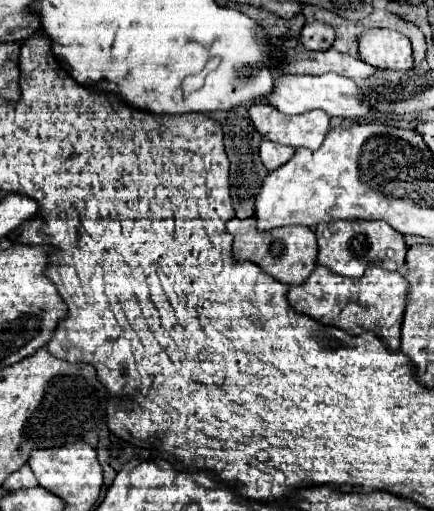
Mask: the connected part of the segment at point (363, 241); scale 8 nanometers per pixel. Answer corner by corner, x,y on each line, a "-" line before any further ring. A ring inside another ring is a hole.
330,221
316,227
318,239
318,265
332,269
344,277
362,277
366,267
378,265
390,271
398,271
406,261
404,235
392,229
386,221

